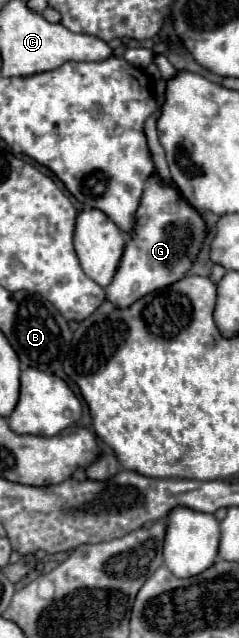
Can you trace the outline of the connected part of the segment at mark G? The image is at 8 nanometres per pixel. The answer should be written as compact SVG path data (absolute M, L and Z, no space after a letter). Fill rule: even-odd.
M156 175L150 177L136 213L136 235L128 239L120 267L106 287L106 299L124 309L144 295L176 283L192 267L204 237L206 225L198 211L176 189L162 183Z

